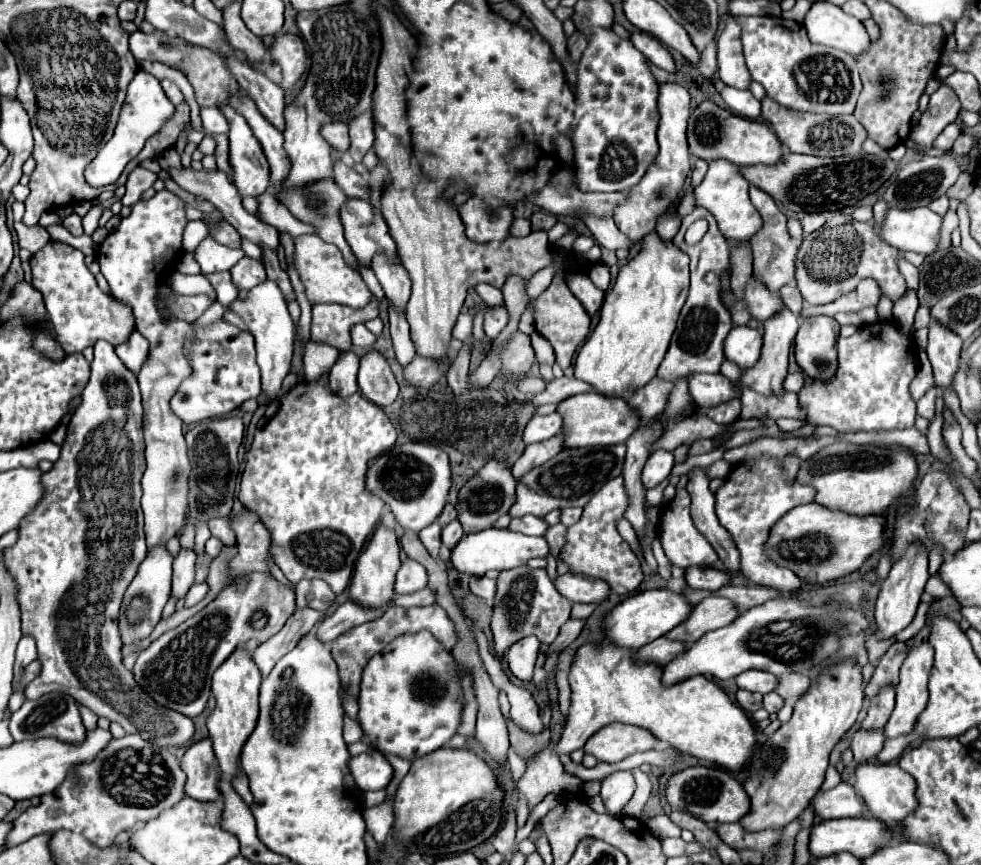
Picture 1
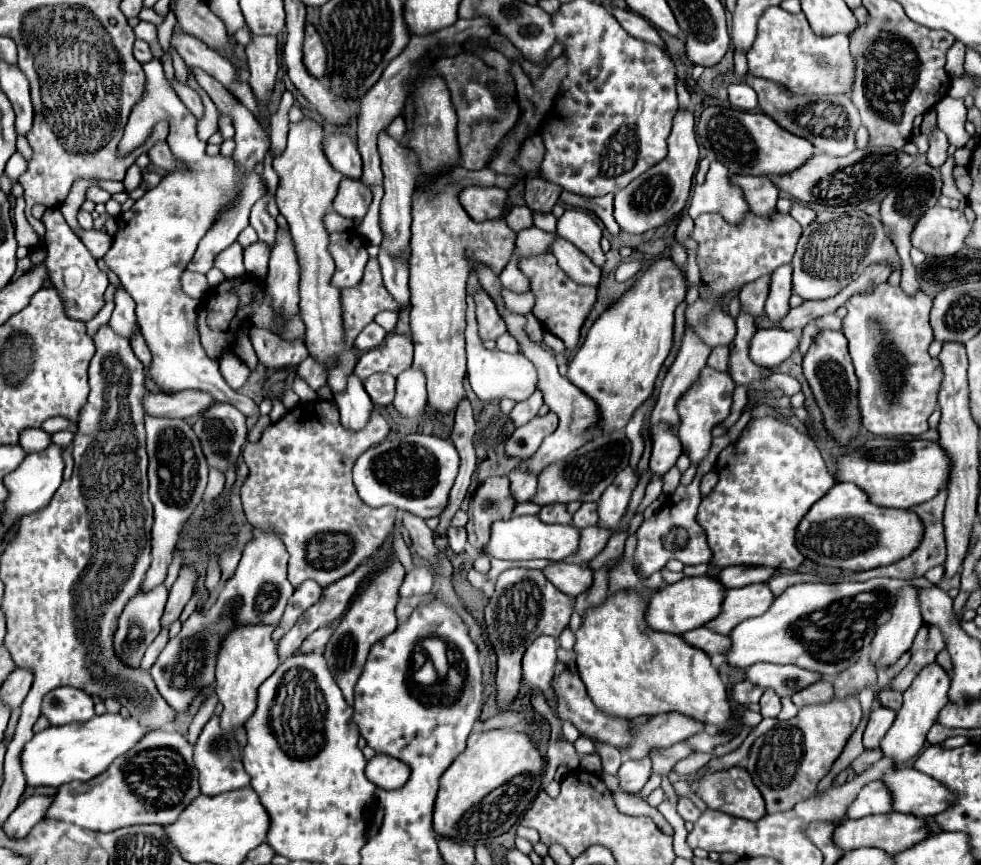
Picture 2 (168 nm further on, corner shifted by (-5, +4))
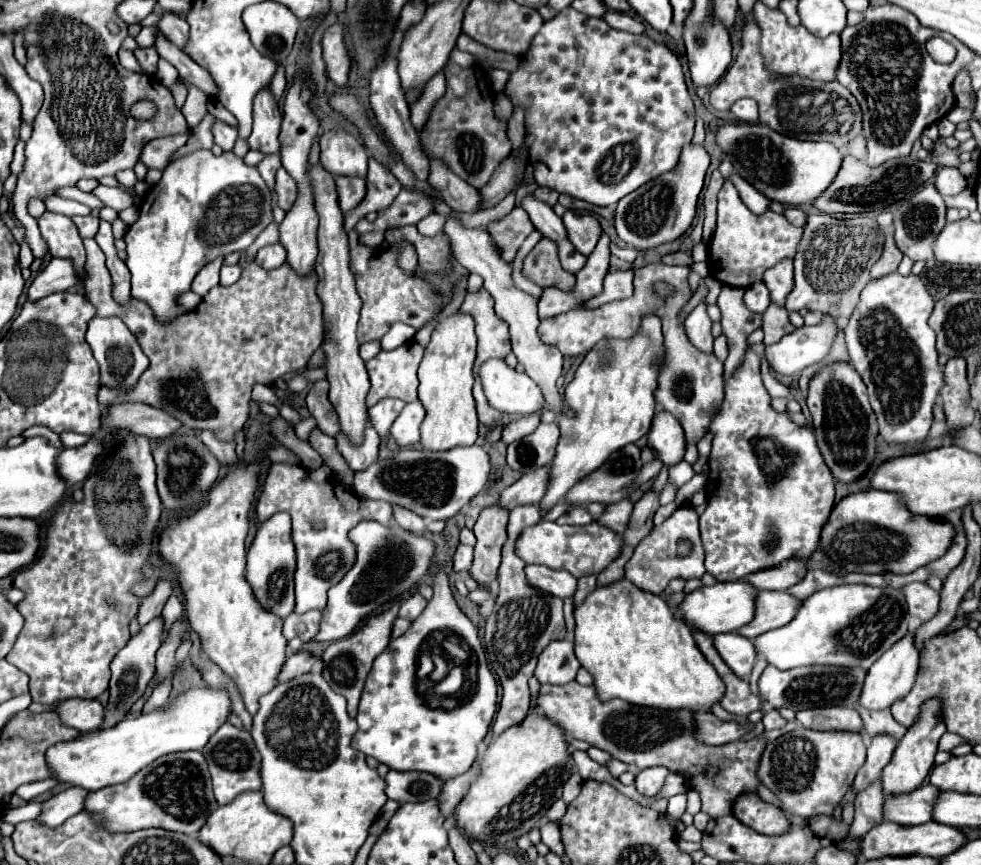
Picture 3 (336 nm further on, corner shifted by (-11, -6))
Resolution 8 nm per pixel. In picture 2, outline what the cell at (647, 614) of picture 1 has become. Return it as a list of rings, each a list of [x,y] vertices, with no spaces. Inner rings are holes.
[[[697,576],[697,578],[683,578],[675,584],[667,584],[659,592],[653,594],[649,600],[649,606],[645,610],[645,622],[649,628],[657,632],[671,632],[671,634],[683,634],[687,630],[699,628],[707,624],[711,618],[715,618],[721,610],[725,588],[719,586],[719,580],[713,576]]]

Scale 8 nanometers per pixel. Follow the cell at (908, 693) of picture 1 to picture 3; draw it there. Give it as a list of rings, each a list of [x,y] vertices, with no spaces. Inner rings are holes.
[[[929,700],[929,704],[925,704],[925,712],[921,712],[921,720],[917,720],[917,724],[907,730],[907,734],[895,748],[893,760],[885,766],[885,772],[881,776],[885,794],[893,794],[893,796],[909,794],[921,786],[921,782],[927,778],[929,770],[933,768],[933,758],[935,758],[937,742],[941,734],[945,734],[945,724],[937,716],[937,700]]]

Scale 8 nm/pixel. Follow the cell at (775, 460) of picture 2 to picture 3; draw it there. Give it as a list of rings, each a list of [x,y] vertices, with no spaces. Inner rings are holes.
[[[763,344],[749,346],[741,368],[727,380],[725,400],[709,426],[713,432],[713,450],[709,454],[711,472],[705,488],[707,508],[699,518],[699,526],[705,548],[705,568],[719,582],[741,580],[747,574],[773,568],[787,558],[807,560],[819,544],[821,528],[835,500],[835,480],[815,444],[815,434],[795,424],[787,412],[775,412],[771,408],[771,396],[759,374],[763,352]]]

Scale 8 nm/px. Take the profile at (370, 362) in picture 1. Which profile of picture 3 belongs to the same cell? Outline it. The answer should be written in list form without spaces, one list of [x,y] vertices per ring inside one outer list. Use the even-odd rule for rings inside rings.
[[[381,400],[375,406],[369,408],[369,416],[371,416],[371,424],[377,430],[381,442],[387,442],[389,438],[389,428],[395,422],[395,418],[401,414],[405,402],[403,400]]]

